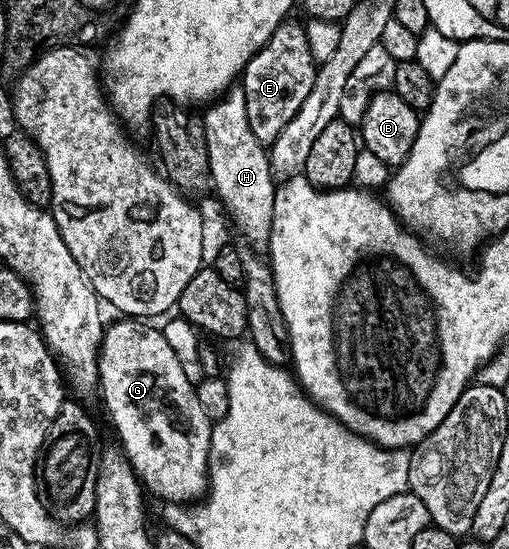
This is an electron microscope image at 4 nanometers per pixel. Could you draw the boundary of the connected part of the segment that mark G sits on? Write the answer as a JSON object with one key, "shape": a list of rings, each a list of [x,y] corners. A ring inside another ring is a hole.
{"shape":[[[119,318],[112,328],[110,325],[104,331],[103,341],[99,344],[98,391],[103,392],[103,404],[115,423],[118,443],[142,487],[150,495],[152,492],[160,496],[163,502],[186,505],[198,501],[209,487],[207,455],[213,421],[198,401],[196,385],[185,378],[185,370],[181,370],[181,362],[177,362],[177,354],[173,354],[169,342],[165,342],[162,331],[147,324],[150,323],[135,318]]]}

